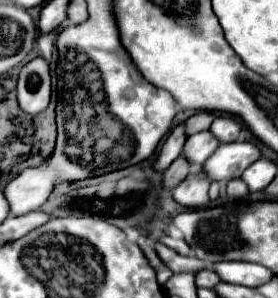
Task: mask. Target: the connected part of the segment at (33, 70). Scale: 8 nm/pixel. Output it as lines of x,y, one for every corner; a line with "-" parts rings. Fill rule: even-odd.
43,59
29,61
17,81
17,101
21,111
27,115
39,115
47,109
51,99
51,75
49,75
49,63

